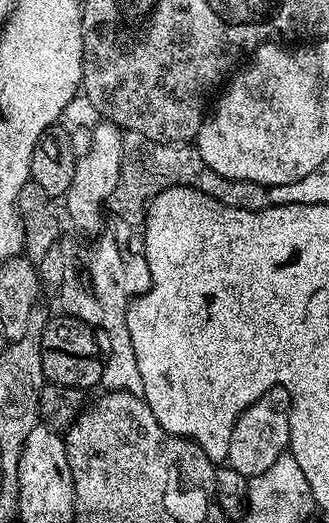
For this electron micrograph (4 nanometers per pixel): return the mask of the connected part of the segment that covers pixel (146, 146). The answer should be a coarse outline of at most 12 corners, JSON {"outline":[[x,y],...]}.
{"outline":[[124,132],[106,205],[139,229],[167,188],[237,212],[269,207],[265,185],[210,170],[191,143]]}

